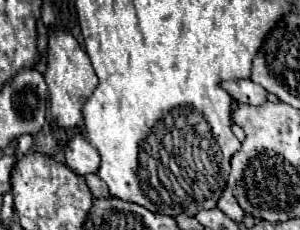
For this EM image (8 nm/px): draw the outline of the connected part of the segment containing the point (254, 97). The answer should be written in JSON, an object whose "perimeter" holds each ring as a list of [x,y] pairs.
{"perimeter":[[[230,80],[230,82],[222,82],[222,88],[240,104],[252,104],[252,106],[260,106],[262,102],[268,100],[268,92],[252,82],[252,80]]]}

